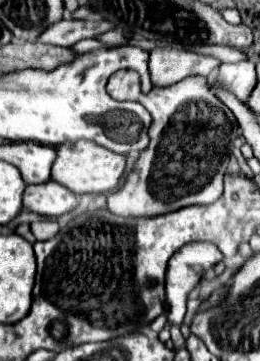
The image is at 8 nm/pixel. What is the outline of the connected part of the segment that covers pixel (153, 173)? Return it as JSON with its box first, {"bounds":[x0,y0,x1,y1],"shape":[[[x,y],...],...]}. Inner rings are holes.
{"bounds":[107,76,239,216],"shape":[[[189,76],[173,86],[153,88],[139,102],[153,118],[151,140],[123,186],[107,194],[107,208],[119,216],[159,216],[221,198],[231,140],[233,134],[239,134],[239,124],[233,112],[209,90],[207,78]]]}

